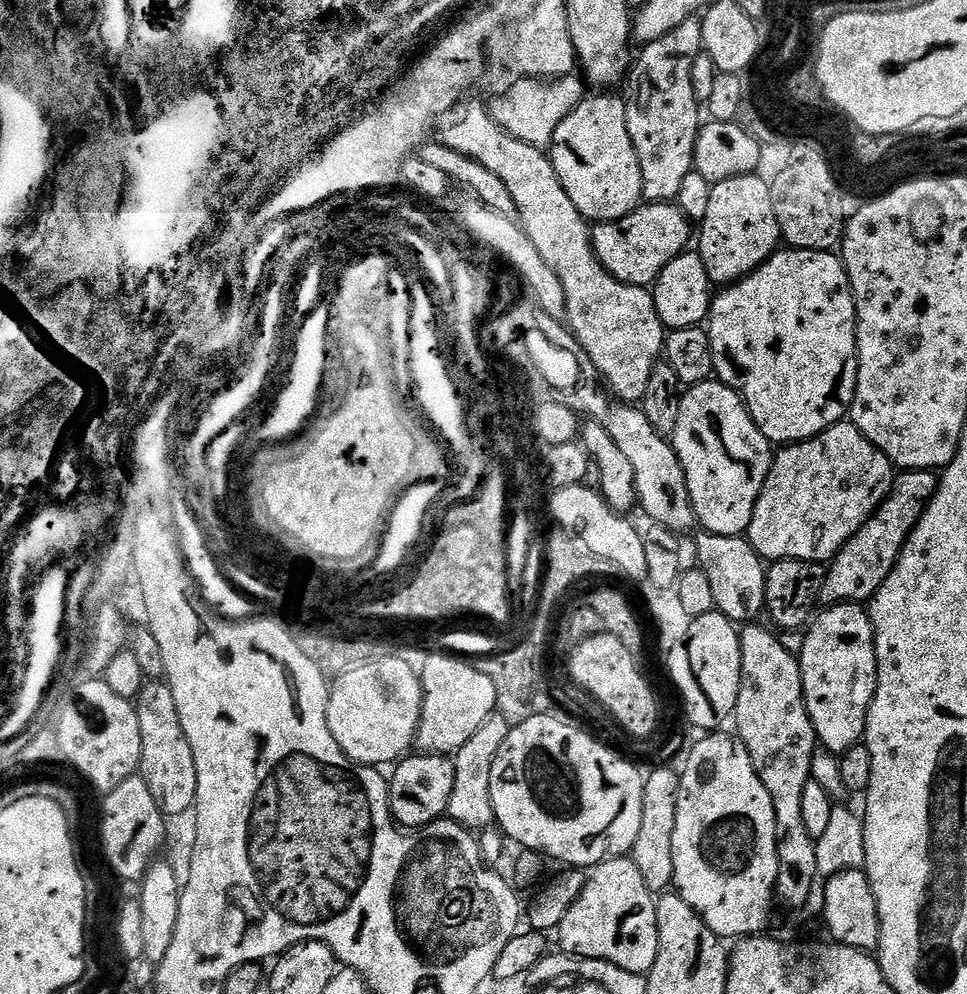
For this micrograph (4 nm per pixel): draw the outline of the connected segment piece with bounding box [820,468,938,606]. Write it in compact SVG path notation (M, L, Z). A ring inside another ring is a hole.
M926 468L917 472L904 470L893 479L888 497L880 503L874 515L865 522L862 530L858 530L858 534L854 534L854 538L850 538L850 542L846 542L846 546L840 548L840 553L832 557L830 567L824 573L821 605L854 604L871 600L882 582L890 578L890 570L894 570L906 538L910 538L918 518L922 518L925 506L936 493L937 483L937 473Z

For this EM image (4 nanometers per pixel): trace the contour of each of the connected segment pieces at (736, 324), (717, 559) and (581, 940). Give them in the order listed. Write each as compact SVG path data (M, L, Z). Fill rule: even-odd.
M789 247L776 251L761 268L755 268L750 275L742 277L734 284L721 287L713 295L712 311L708 314L706 331L710 338L710 350L714 354L712 371L715 379L740 393L744 405L748 407L748 412L752 415L753 422L758 426L758 430L762 430L764 437L773 445L799 444L801 440L814 438L830 426L841 423L849 415L858 378L856 303L852 297L852 287L844 269L844 261L835 251L815 252L814 250Z
M701 531L696 540L698 566L710 578L716 603L715 611L737 626L747 625L759 612L765 611L766 564L744 536L719 536ZM748 620L748 621L747 621Z
M609 858L602 863L595 865L587 873L584 881L584 889L578 898L578 902L574 902L574 906L570 906L570 910L566 914L566 918L562 918L558 929L560 935L560 944L565 953L570 956L581 956L582 958L590 958L591 960L605 960L614 966L622 966L622 970L630 970L630 974L638 974L643 976L654 966L654 958L658 958L658 918L656 917L656 901L654 894L646 886L646 882L642 882L642 874L638 874L638 866L634 866L631 858Z

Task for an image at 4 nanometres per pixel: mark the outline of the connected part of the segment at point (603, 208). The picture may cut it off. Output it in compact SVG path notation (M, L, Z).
M596 94L600 96L585 95L580 105L568 117L564 118L557 129L554 130L553 140L550 145L550 159L566 194L570 194L570 202L578 206L578 210L583 214L584 219L589 222L603 222L605 220L620 220L626 214L630 214L639 208L644 200L642 190L642 166L638 166L638 154L634 154L634 142L630 142L630 130L626 130L626 100L623 95L608 96L612 94Z

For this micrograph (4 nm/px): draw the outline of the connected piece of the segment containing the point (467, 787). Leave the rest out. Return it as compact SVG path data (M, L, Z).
M493 714L486 718L486 722L482 722L482 726L478 726L478 730L474 730L466 746L454 753L454 794L450 794L447 815L463 828L477 830L493 827L496 815L490 798L490 770L494 770L494 758L498 750L502 750L502 742L506 742L509 727L506 718Z

